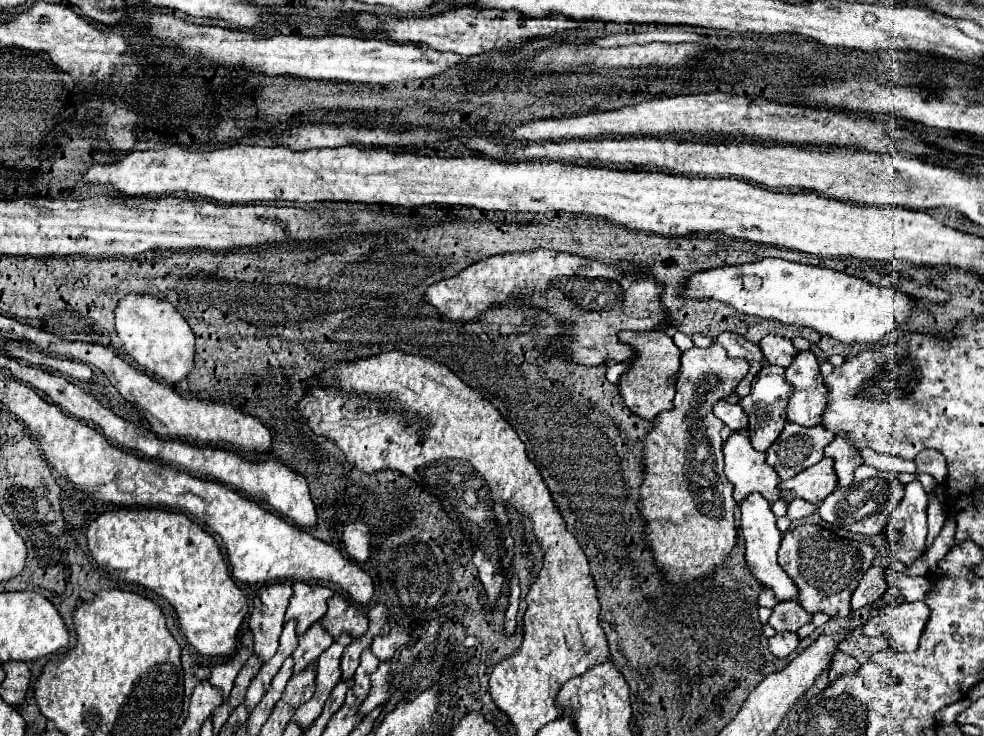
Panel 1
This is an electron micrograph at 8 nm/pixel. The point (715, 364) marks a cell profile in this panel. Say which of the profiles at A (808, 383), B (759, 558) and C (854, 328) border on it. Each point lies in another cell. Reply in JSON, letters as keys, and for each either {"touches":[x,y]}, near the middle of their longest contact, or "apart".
{"A":"apart","B":{"touches":[738,528]},"C":"apart"}

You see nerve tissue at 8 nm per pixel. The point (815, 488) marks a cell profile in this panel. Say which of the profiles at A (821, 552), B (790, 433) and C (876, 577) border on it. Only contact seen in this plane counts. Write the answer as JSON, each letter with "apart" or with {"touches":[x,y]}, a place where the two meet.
{"A":"apart","B":{"touches":[803,470]},"C":"apart"}

